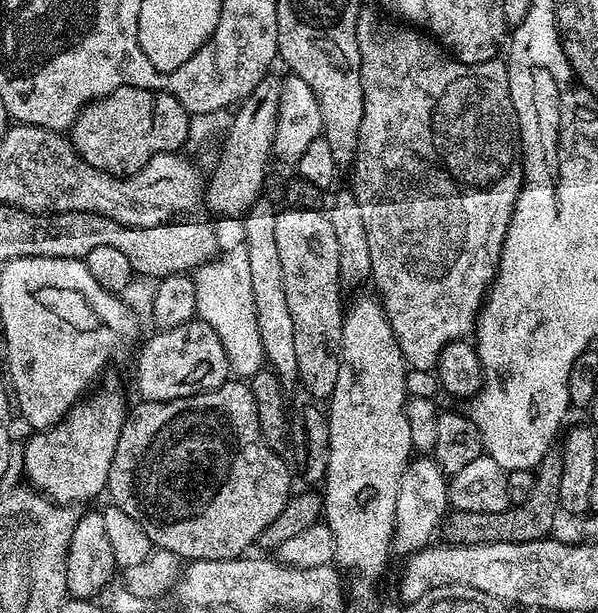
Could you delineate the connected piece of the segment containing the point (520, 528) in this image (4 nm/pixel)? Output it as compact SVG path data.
M551 449L540 460L535 474L532 493L520 505L512 505L502 512L476 512L451 510L440 526L441 538L452 545L481 545L488 542L528 542L547 538L560 513L562 483L561 452Z

